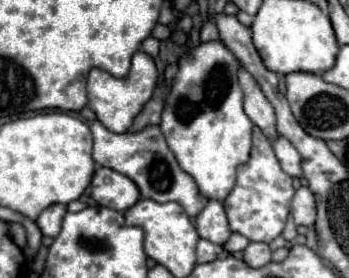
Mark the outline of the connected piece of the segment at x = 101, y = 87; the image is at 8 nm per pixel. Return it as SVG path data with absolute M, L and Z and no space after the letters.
M138 51L132 57L130 73L122 79L116 79L102 69L90 71L90 75L88 75L88 107L96 113L98 121L106 129L110 129L114 133L126 133L132 127L134 117L152 99L152 93L156 89L156 81L158 81L158 71L156 71L154 59L150 55L146 55L144 51Z

